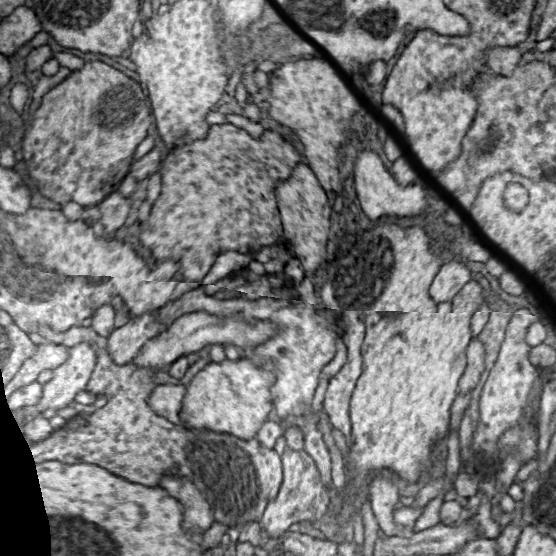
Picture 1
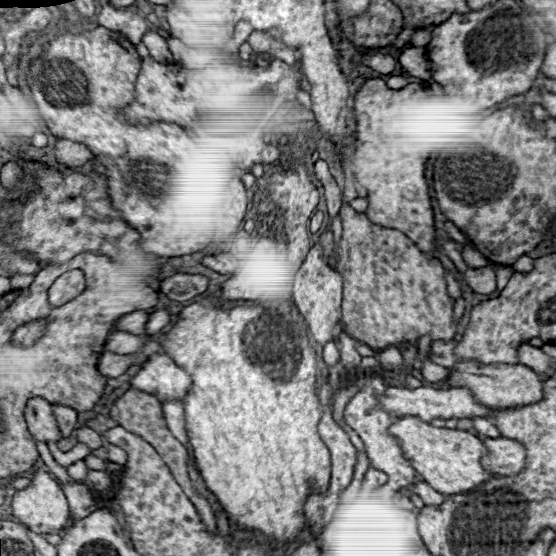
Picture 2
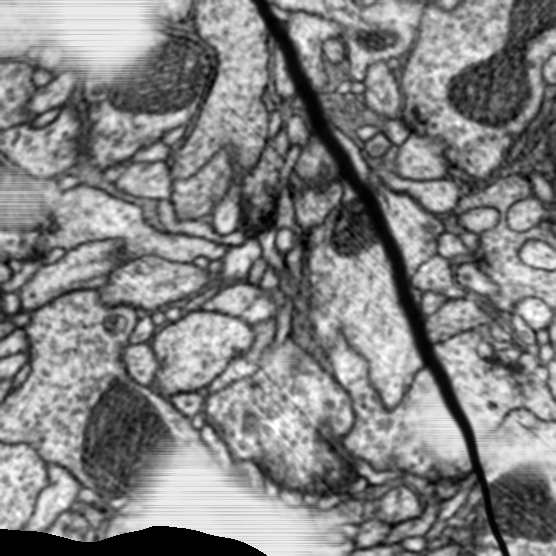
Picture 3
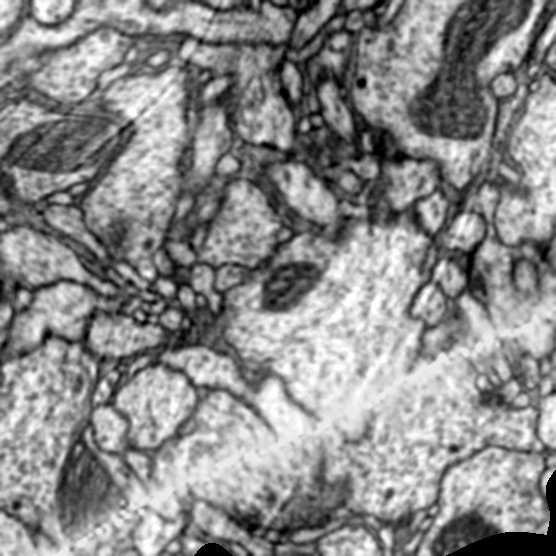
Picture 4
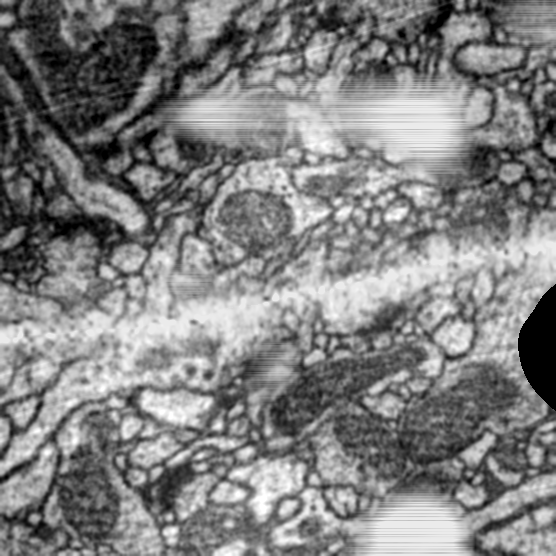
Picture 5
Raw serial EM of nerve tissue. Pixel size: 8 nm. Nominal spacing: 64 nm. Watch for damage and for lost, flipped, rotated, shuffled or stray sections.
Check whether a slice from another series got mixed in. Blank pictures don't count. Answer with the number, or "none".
5

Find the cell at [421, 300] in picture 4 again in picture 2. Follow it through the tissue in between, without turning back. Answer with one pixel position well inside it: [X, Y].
[159, 377]

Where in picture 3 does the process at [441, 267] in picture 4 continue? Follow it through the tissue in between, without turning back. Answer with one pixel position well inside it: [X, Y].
[449, 245]

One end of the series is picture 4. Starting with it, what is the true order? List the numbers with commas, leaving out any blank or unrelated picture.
4, 3, 2, 1

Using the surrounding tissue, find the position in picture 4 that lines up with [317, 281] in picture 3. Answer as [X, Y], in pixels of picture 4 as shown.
[243, 344]

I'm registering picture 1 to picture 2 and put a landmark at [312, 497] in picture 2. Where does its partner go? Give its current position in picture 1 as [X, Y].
[369, 430]

